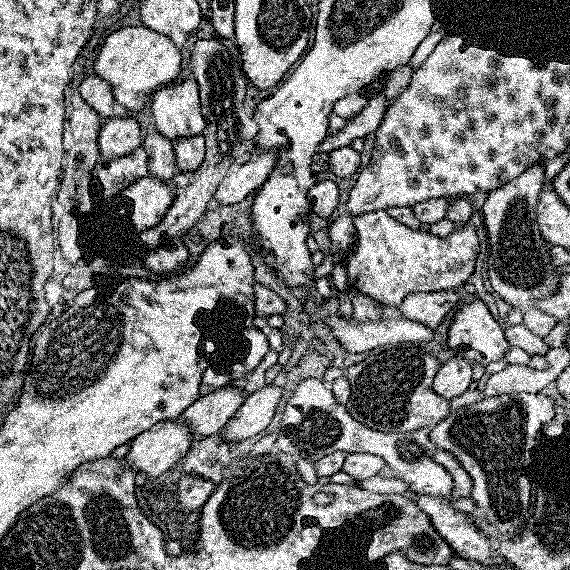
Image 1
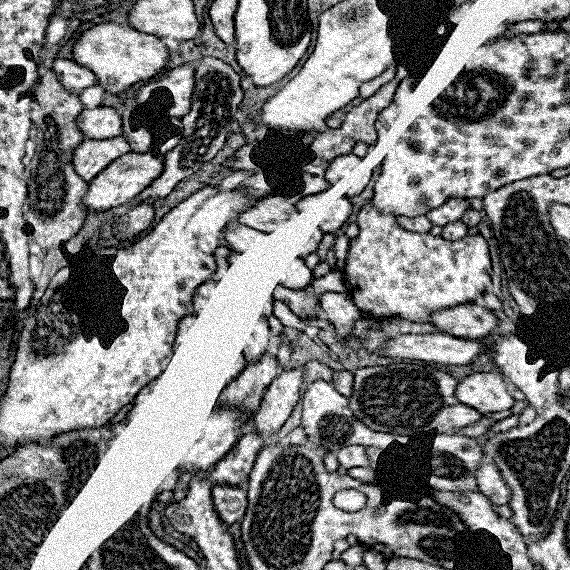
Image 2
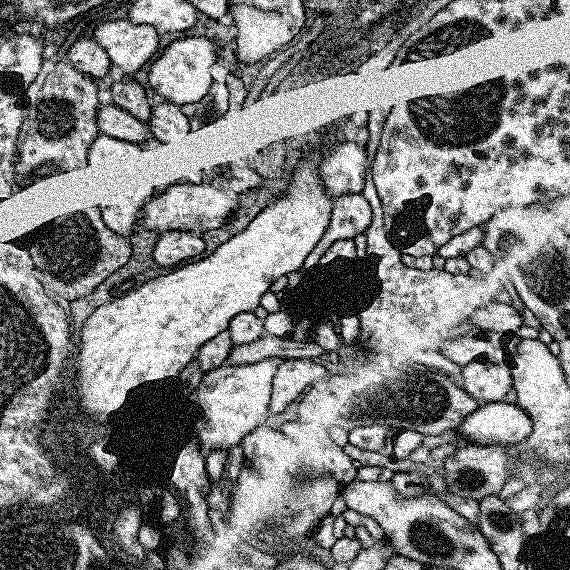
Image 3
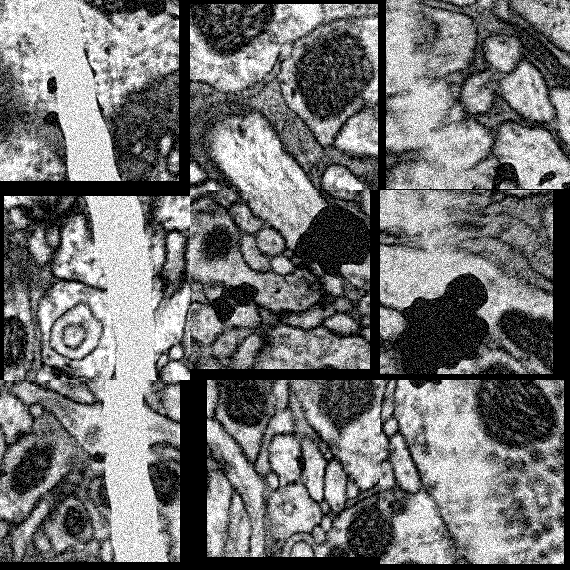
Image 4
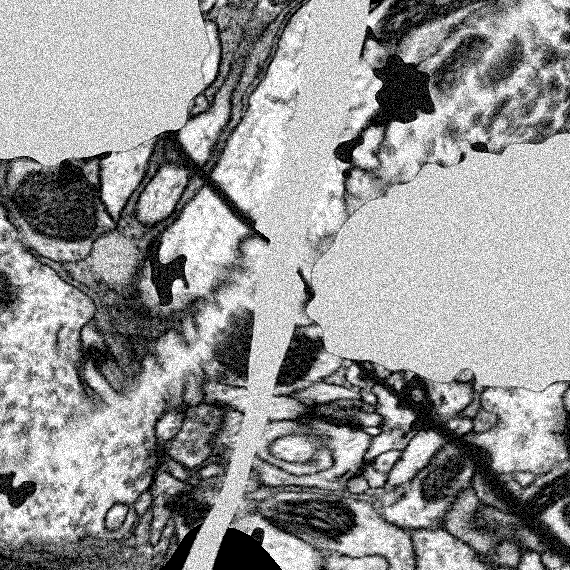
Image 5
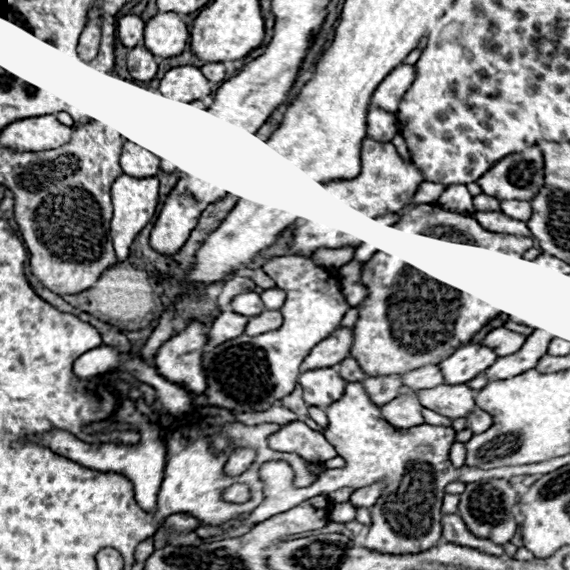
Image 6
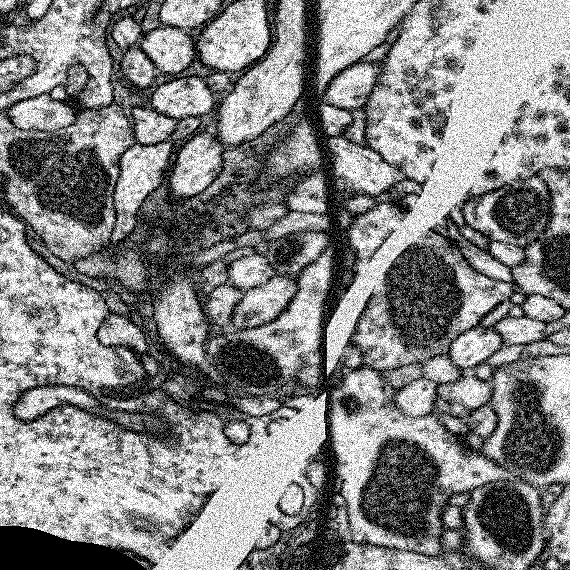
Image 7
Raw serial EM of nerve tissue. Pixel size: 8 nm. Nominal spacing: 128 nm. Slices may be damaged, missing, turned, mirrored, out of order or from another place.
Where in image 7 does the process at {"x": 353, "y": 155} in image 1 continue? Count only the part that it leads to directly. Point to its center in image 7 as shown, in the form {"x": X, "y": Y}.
{"x": 336, "y": 119}

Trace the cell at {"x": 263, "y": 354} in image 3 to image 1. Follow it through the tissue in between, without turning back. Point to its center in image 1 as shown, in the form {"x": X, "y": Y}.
{"x": 210, "y": 414}

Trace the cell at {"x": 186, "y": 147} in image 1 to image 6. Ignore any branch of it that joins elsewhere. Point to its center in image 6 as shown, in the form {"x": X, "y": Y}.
{"x": 184, "y": 84}

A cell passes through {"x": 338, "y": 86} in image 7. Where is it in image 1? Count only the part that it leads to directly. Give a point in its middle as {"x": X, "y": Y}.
{"x": 251, "y": 176}

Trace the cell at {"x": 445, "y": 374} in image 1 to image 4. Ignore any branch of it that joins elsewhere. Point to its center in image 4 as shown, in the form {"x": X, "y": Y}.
{"x": 285, "y": 457}

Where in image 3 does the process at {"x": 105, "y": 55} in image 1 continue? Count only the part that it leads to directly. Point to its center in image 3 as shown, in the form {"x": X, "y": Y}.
{"x": 127, "y": 45}

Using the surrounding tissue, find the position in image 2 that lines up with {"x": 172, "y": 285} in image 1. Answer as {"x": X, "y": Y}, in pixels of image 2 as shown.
{"x": 134, "y": 257}

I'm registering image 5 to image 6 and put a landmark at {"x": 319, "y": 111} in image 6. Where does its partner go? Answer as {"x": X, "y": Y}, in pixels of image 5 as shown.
{"x": 261, "y": 141}

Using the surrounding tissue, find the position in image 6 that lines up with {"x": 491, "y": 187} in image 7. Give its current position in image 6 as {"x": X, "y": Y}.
{"x": 496, "y": 153}

